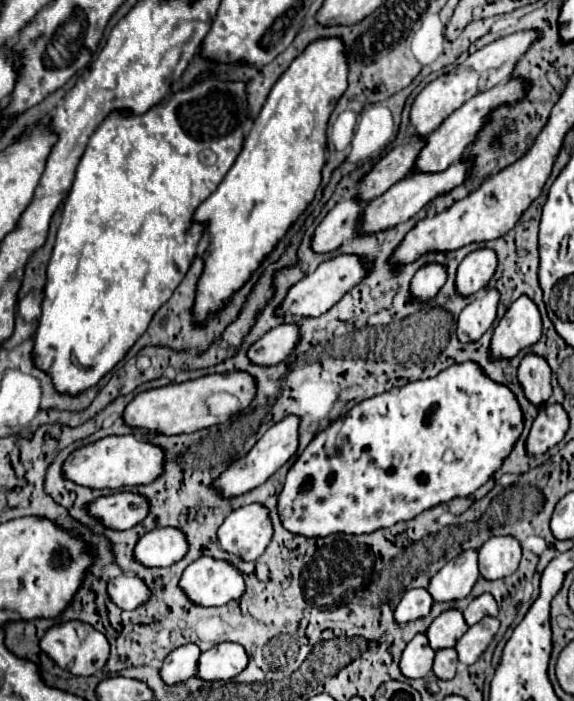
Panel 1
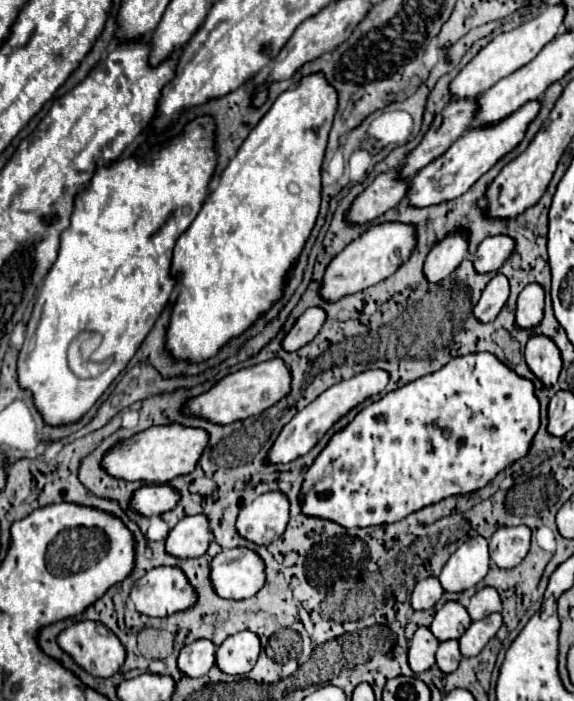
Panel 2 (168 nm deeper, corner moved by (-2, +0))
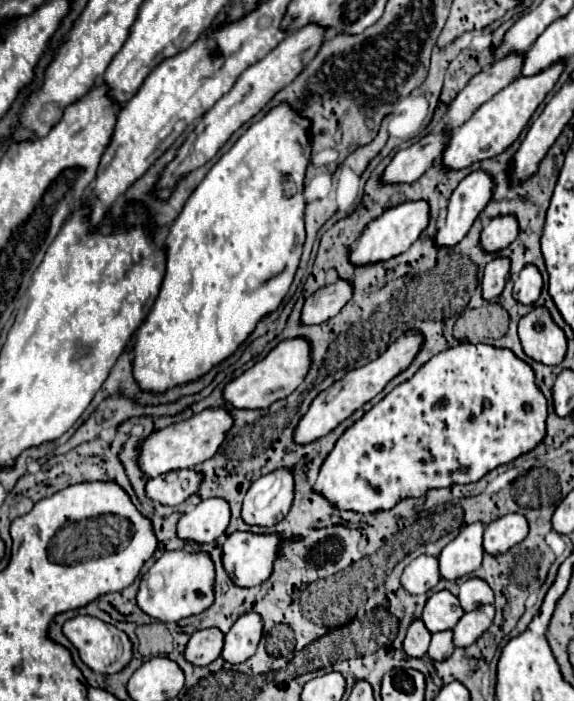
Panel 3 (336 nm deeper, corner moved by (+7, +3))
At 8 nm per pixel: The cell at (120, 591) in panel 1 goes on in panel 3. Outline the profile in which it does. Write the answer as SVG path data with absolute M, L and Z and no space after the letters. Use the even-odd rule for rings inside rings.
M182 549L166 551L142 577L138 591L138 607L162 623L180 621L212 607L214 583L216 583L216 571L210 553L204 551L188 553Z

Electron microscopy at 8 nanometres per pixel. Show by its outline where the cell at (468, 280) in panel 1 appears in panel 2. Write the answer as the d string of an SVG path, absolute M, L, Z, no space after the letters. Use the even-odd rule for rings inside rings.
M509 236L485 238L473 256L473 266L475 266L477 274L489 274L493 270L497 272L501 268L501 264L513 252L513 246L515 246L515 242Z

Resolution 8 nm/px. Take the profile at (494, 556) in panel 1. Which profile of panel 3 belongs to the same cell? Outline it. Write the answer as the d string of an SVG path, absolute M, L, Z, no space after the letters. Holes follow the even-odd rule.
M508 513L490 525L484 531L484 549L490 555L506 553L510 547L524 541L528 535L528 521L522 513Z

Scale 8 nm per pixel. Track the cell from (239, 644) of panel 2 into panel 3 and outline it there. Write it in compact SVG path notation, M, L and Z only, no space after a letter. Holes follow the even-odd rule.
M258 613L242 615L226 633L222 657L234 665L250 659L256 653L256 647L262 639L262 629L264 629L264 623Z

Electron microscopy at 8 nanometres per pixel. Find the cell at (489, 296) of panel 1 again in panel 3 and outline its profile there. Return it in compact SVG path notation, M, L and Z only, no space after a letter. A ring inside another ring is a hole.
M496 257L486 265L484 279L482 279L482 297L486 301L492 301L502 293L508 271L510 271L510 259L508 257Z

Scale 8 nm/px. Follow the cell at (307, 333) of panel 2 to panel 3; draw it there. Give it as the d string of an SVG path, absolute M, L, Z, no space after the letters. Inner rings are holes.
M338 279L332 285L318 289L304 303L302 321L306 325L318 325L334 317L348 301L352 299L352 283L346 279Z

